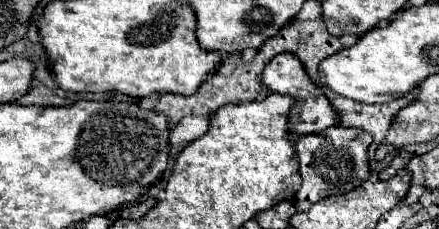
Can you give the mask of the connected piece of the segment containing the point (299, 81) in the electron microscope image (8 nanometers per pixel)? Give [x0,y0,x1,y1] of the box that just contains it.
[262,53,338,137]

